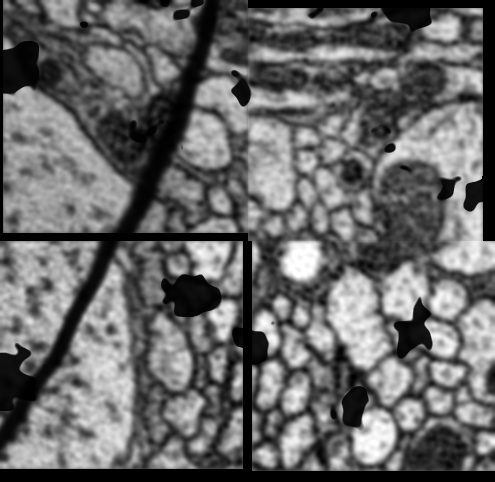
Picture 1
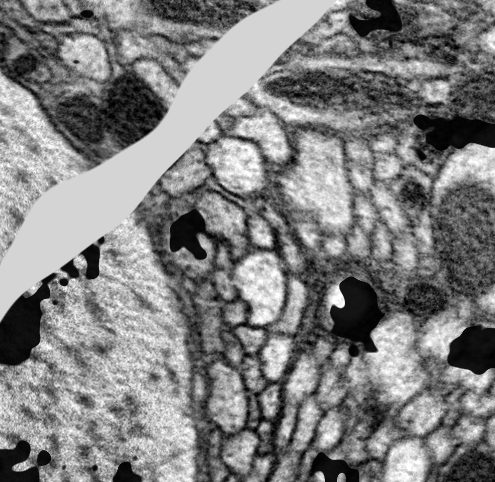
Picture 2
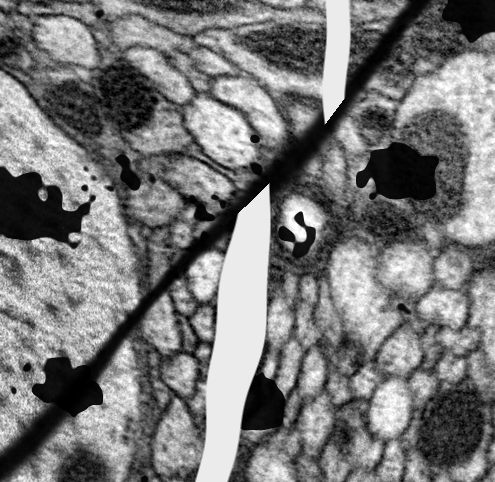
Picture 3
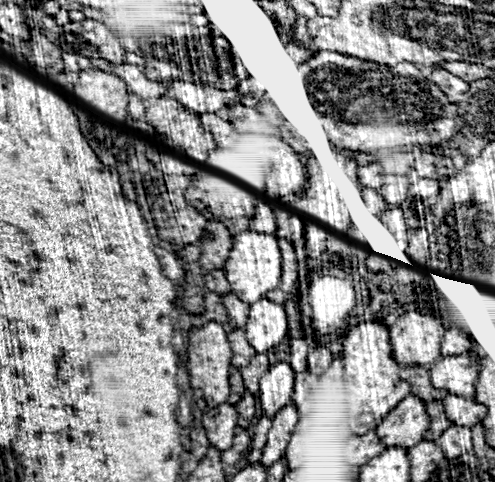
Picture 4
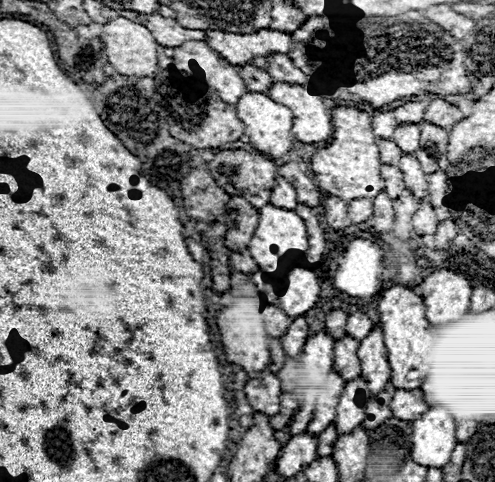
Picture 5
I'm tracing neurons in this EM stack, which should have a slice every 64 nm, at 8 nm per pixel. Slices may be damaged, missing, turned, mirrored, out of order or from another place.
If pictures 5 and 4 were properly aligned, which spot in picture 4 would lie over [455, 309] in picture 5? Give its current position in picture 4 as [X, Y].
[420, 356]

